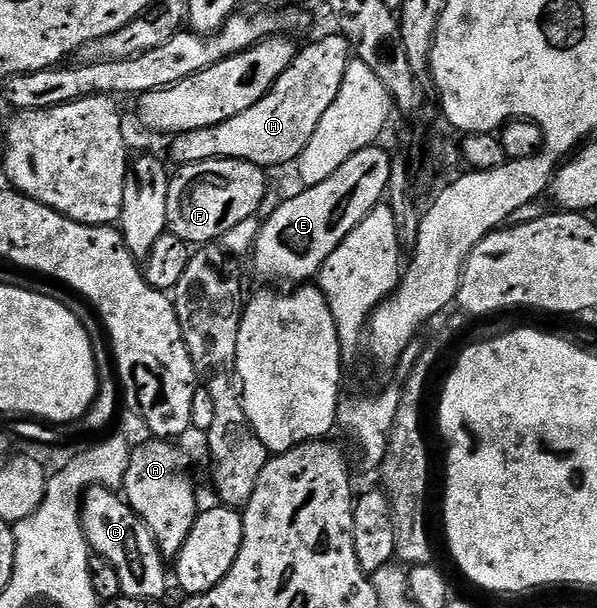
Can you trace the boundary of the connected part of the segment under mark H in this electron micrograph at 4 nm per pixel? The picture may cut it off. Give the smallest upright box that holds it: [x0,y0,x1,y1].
[169,35,350,171]

